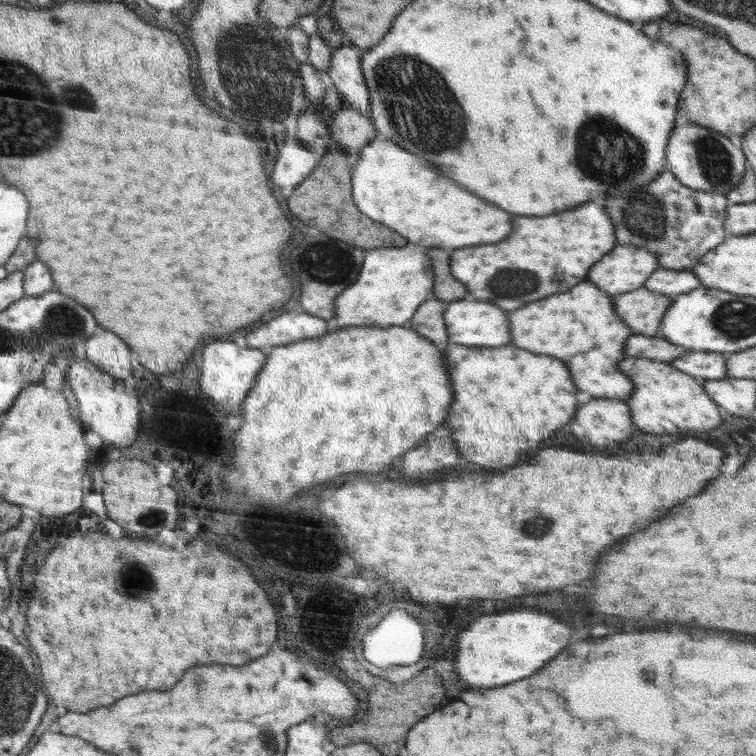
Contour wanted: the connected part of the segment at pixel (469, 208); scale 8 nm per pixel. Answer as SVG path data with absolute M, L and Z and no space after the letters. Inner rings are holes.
M377 135L362 147L353 166L351 185L353 202L362 214L390 226L392 230L396 230L398 234L408 238L408 242L426 248L453 250L464 248L464 246L474 246L474 244L492 244L492 242L504 240L514 228L512 214L478 198L476 194L468 192L466 188L458 186L452 178L442 176L432 162L406 152L404 148L400 148L382 135Z

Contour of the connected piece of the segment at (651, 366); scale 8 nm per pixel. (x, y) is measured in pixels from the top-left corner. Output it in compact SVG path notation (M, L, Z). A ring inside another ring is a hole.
M626 357L618 362L618 369L634 383L634 392L626 401L632 423L642 432L657 435L686 435L688 431L711 432L724 420L720 406L704 391L702 378L696 378L670 365L646 357Z

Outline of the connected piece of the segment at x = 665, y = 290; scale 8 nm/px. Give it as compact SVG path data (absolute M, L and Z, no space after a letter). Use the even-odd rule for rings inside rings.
M662 267L656 269L644 282L644 287L650 291L673 296L690 292L700 285L700 279L692 270L679 271Z

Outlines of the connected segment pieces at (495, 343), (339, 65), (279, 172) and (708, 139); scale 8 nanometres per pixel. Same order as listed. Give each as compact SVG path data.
M469 297L452 301L444 310L444 320L450 343L468 347L500 347L510 343L508 311L502 310L494 303Z
M342 44L334 49L327 74L340 94L343 108L354 107L369 116L370 91L362 73L361 54L354 45Z
M292 115L285 120L283 124L288 130L288 136L283 145L284 148L280 150L280 156L272 174L272 182L280 188L299 185L315 169L321 157L306 148L296 135L297 116Z
M682 122L670 134L666 162L666 170L687 187L725 195L742 182L747 168L746 155L727 136L702 125Z

